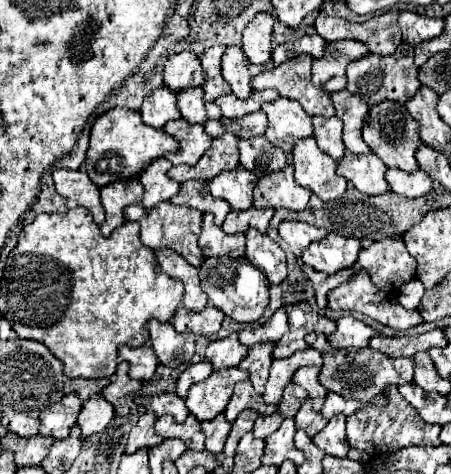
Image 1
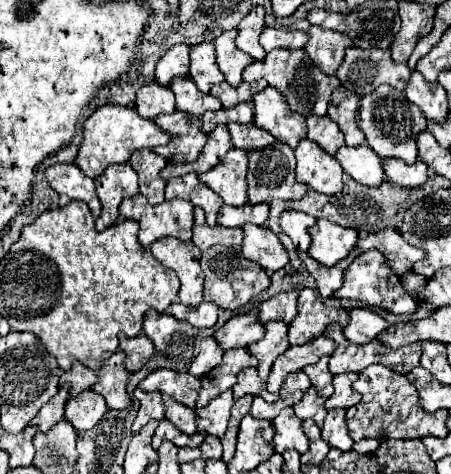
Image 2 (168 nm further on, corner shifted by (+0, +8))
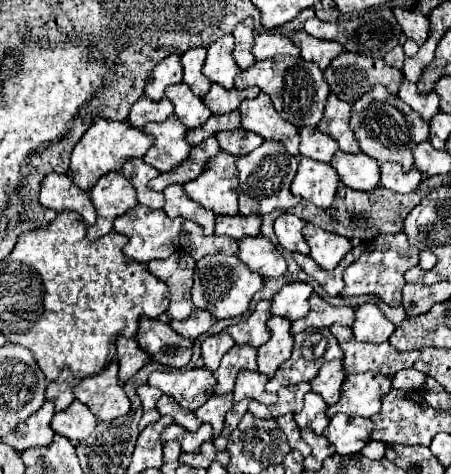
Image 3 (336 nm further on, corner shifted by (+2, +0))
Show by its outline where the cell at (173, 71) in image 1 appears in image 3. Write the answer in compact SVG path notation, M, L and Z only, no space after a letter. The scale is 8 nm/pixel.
M170 54L158 66L154 66L154 70L150 72L150 76L146 80L146 92L144 94L150 100L160 100L164 96L166 86L178 84L178 82L182 82L180 56L178 54Z

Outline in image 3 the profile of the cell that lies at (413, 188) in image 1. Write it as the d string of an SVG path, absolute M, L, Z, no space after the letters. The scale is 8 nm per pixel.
M394 162L380 164L380 172L382 172L382 180L380 180L382 186L392 192L402 192L402 194L414 192L422 180L422 176L416 168L404 172L402 166L394 164Z

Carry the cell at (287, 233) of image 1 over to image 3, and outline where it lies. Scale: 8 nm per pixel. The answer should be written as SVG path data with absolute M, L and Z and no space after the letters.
M282 214L276 218L274 222L274 232L278 242L290 250L290 252L300 252L300 254L308 254L308 244L302 238L302 228L304 228L304 220L294 216L294 214Z

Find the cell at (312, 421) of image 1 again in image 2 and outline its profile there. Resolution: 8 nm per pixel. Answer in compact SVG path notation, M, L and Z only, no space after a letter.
M310 386L306 392L304 392L304 398L294 406L294 412L300 420L306 420L306 418L312 418L318 426L322 426L322 420L326 418L326 408L324 408L324 398L318 396L316 388Z

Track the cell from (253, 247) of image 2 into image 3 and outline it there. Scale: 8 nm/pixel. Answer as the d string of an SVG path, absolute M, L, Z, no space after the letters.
M264 236L244 238L240 242L240 256L238 258L248 266L250 272L260 274L262 278L278 278L286 272L284 256Z

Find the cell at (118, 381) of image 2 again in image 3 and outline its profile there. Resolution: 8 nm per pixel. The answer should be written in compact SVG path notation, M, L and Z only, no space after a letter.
M112 360L100 374L82 378L74 390L76 400L86 404L100 420L114 420L130 412L130 400L118 380L118 362Z

